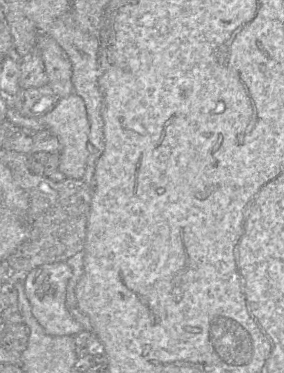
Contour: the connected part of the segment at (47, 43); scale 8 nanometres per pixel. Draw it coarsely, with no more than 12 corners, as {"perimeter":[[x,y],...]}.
{"perimeter":[[37,31],[48,85],[59,98],[74,92],[68,55]]}

